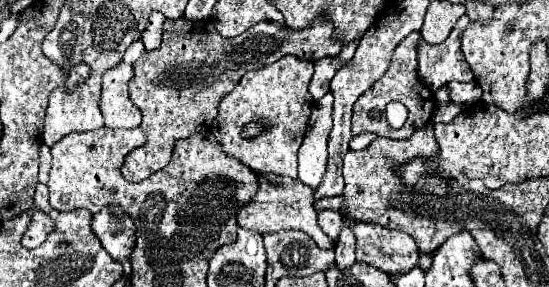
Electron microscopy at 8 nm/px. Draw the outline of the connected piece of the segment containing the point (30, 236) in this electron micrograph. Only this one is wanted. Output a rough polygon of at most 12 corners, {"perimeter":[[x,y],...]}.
{"perimeter":[[35,213],[23,239],[27,249],[39,247],[53,229],[53,221]]}

